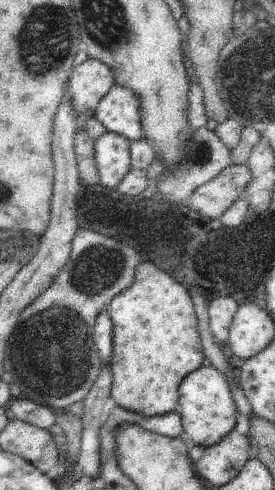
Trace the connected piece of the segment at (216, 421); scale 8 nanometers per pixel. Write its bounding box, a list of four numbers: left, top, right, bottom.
[178,365,237,447]

